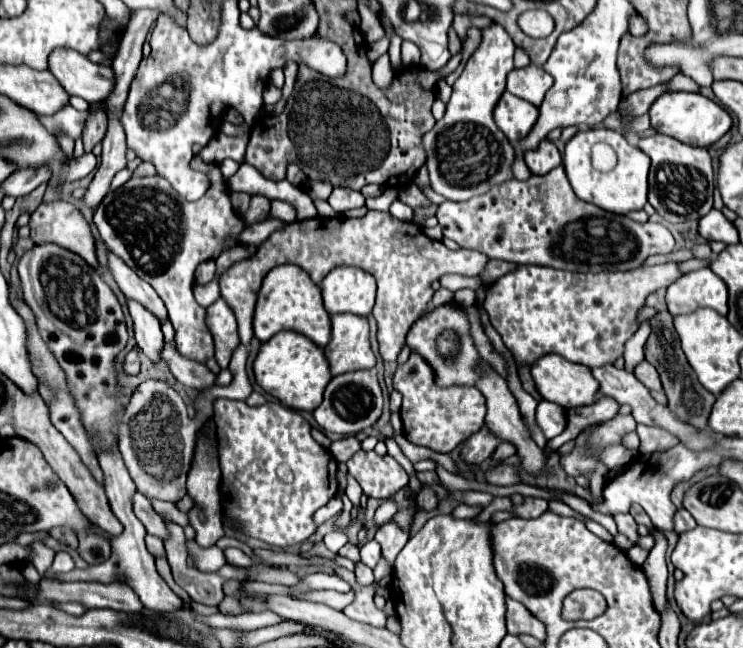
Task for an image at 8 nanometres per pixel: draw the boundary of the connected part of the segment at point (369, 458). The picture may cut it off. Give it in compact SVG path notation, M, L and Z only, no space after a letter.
M358 451L346 465L368 497L388 499L410 483L410 475L390 455L380 457L374 451Z

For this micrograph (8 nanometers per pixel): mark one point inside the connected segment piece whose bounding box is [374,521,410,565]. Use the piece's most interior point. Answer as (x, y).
(390, 536)

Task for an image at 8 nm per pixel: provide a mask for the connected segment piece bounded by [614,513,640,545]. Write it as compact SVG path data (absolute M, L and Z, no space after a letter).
M630 513L614 515L614 521L616 521L616 525L618 525L618 531L620 531L622 535L626 535L626 537L632 541L632 545L638 545L640 535L638 535L638 525L636 525L636 521L632 519L632 515L630 515Z

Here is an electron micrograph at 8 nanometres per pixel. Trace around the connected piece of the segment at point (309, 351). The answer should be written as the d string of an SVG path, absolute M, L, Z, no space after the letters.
M280 331L262 343L254 359L254 377L266 393L280 399L286 407L298 411L314 411L318 403L322 403L322 393L332 379L332 373L322 349L316 343L294 331Z

